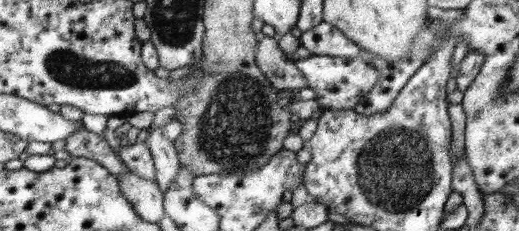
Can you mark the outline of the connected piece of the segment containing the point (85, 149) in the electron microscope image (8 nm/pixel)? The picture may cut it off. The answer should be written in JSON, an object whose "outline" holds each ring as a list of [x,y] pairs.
{"outline":[[[78,127],[74,136],[65,139],[65,151],[71,157],[85,157],[101,164],[116,178],[129,174],[128,167],[101,135]]]}

